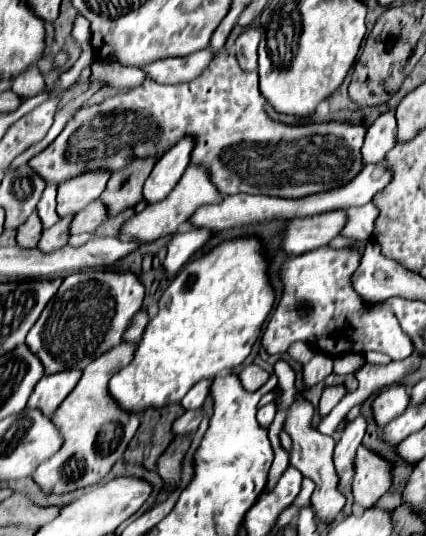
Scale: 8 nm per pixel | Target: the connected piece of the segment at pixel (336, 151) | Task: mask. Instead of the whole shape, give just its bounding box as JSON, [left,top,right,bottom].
[28,51,364,199]

